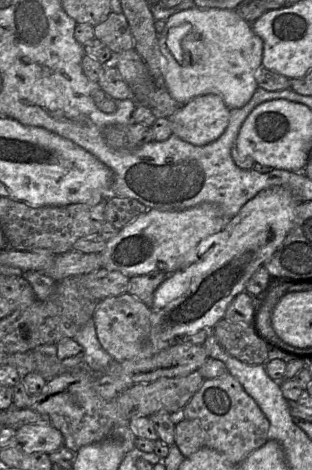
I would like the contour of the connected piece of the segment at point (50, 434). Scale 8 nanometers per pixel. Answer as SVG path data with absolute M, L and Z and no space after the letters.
M27 424L16 430L18 445L25 453L47 453L64 446L62 433L48 424Z

